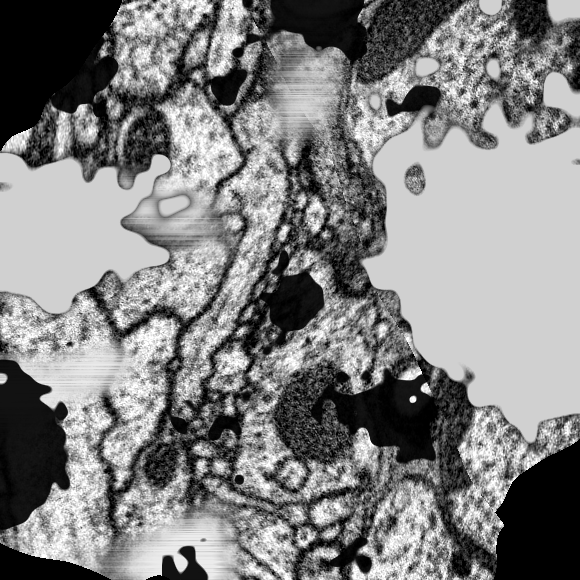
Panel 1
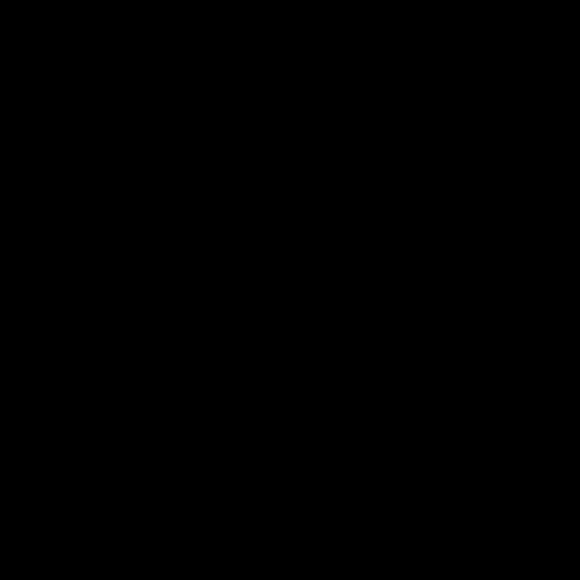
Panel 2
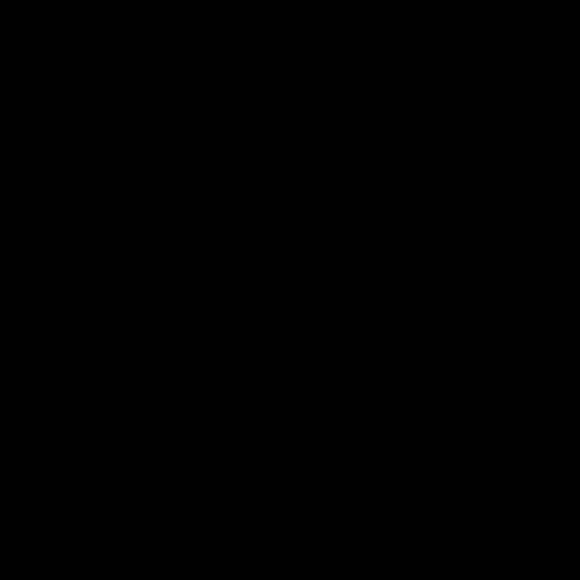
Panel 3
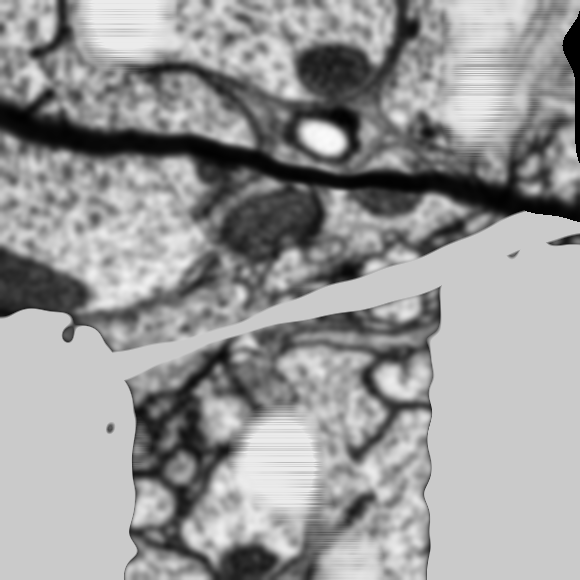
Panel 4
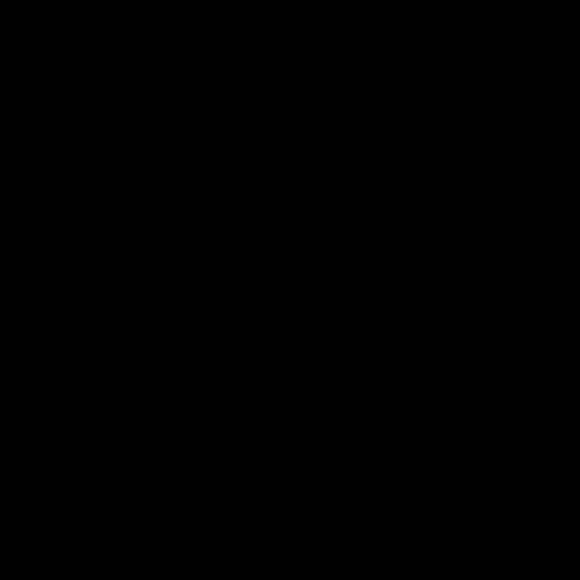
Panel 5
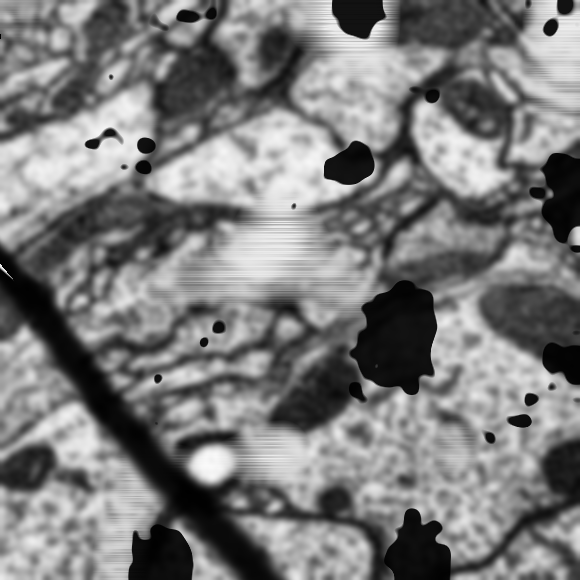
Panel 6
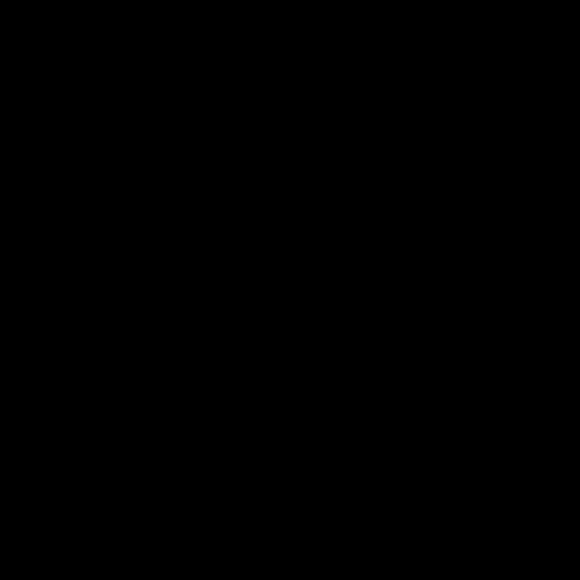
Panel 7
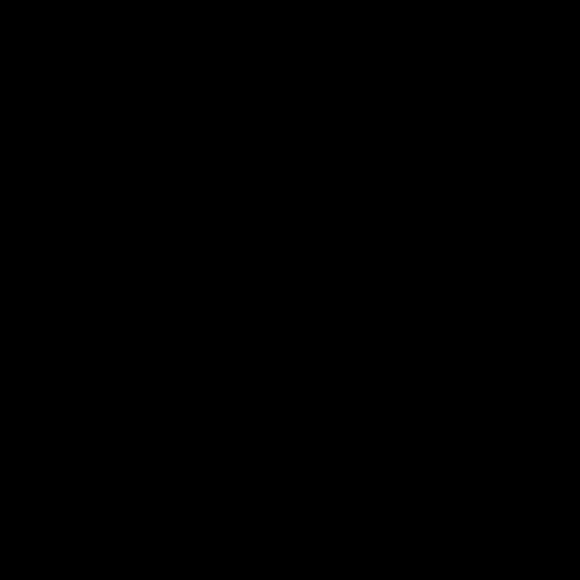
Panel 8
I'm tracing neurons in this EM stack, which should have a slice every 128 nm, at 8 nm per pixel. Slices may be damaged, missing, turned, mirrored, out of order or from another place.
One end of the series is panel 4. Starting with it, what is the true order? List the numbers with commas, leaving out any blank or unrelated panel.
4, 1, 6

